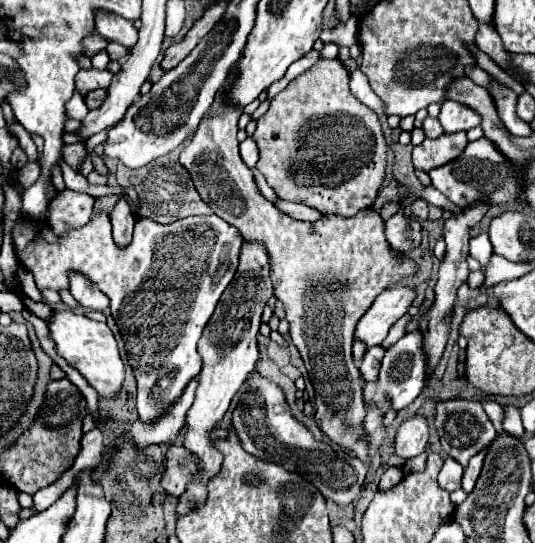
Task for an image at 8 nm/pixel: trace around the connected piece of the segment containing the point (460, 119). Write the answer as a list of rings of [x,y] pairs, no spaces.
[[[445,101],[439,111],[439,123],[445,133],[457,133],[457,131],[469,131],[471,127],[479,125],[479,115],[471,111],[469,107],[463,107],[461,103]]]

